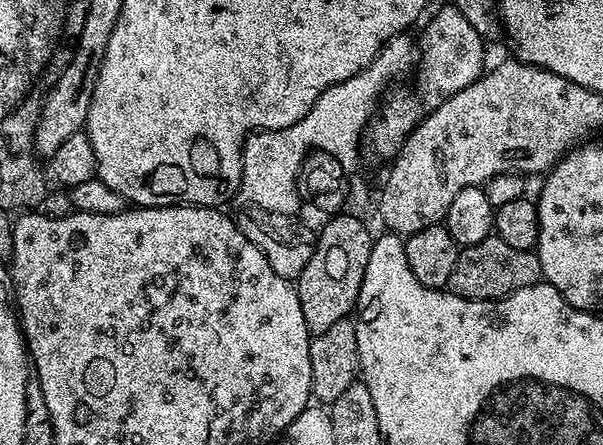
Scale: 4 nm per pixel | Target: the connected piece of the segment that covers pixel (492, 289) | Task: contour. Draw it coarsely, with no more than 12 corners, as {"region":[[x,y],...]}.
{"region":[[495,234],[458,251],[448,291],[502,300],[542,283],[536,251]]}

